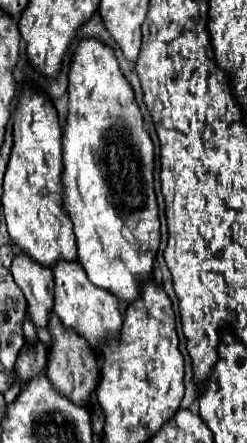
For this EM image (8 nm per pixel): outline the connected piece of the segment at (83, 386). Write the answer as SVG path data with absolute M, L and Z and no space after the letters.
M54 312L50 314L48 330L52 334L52 344L48 348L48 374L46 376L50 378L50 382L56 386L60 394L64 394L76 404L88 404L90 394L96 388L96 376L98 376L98 364L96 364L92 348L88 346L86 338L80 336L76 330L62 326L60 318Z

